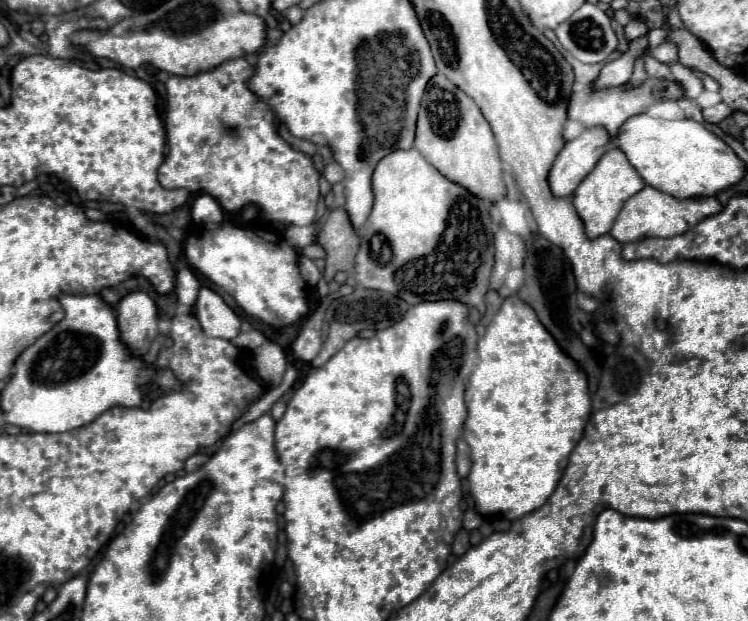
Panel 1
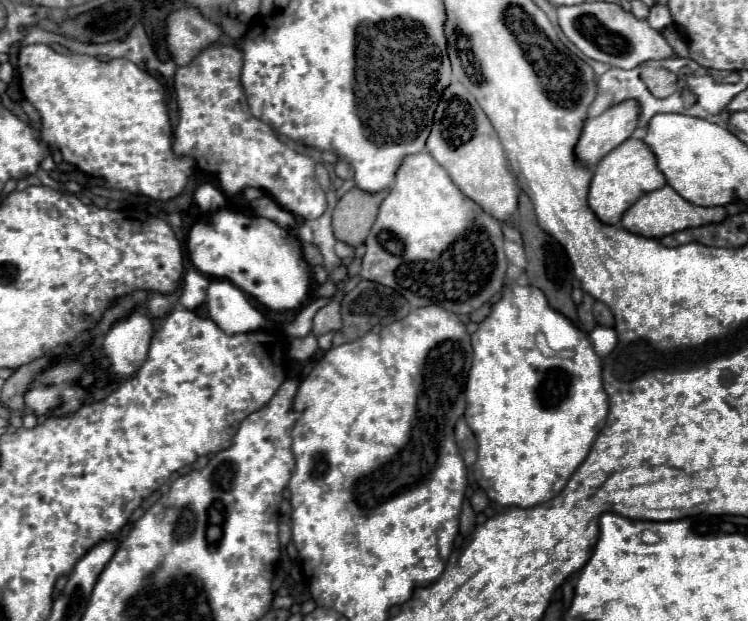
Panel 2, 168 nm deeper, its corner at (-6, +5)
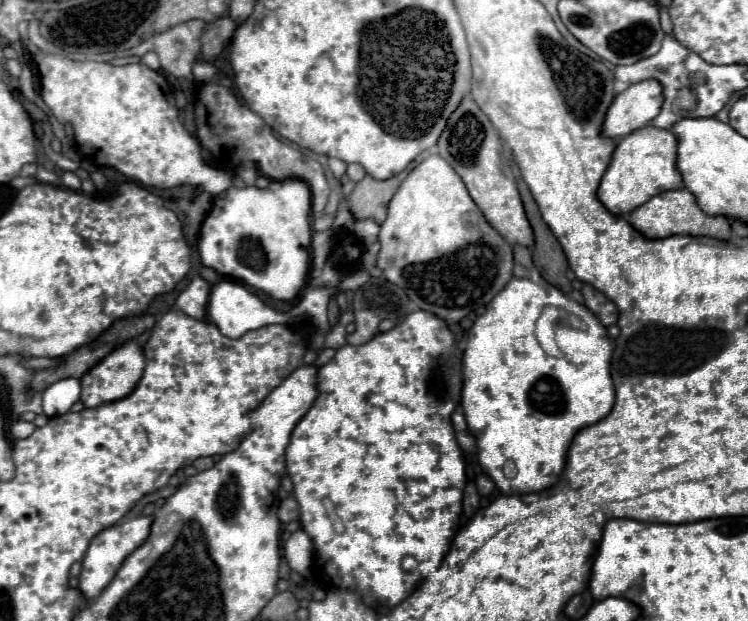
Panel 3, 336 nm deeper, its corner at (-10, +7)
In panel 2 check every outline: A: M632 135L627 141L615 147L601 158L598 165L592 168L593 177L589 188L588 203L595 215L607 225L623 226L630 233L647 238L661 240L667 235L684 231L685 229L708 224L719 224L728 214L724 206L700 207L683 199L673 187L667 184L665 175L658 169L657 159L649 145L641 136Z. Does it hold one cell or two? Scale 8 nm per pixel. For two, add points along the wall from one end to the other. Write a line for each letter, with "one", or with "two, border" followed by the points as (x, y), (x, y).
A: two, border (667, 184), (655, 190), (645, 192), (622, 214), (619, 221), (620, 225)

